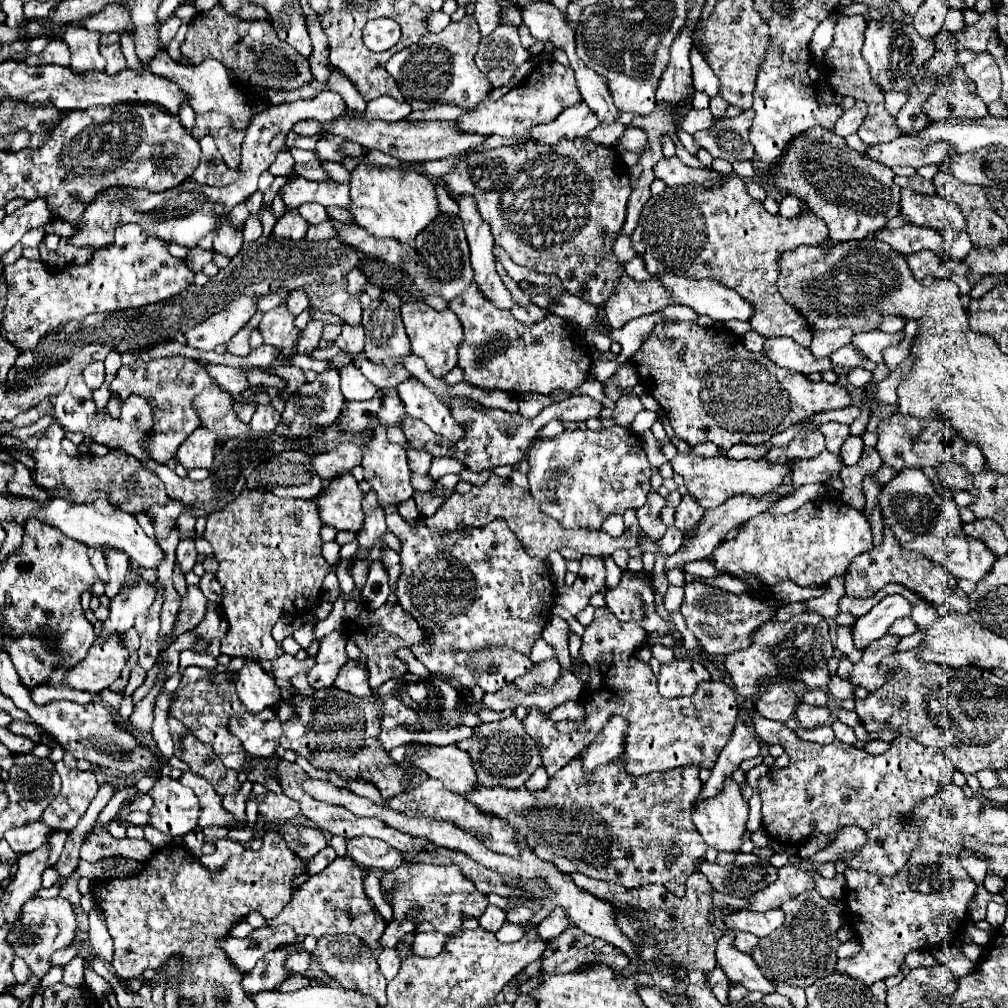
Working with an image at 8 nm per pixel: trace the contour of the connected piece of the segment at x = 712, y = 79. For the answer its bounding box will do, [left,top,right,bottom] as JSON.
[690,47,720,98]

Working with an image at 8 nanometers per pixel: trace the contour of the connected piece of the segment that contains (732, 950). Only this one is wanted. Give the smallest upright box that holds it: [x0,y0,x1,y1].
[715,908,775,994]

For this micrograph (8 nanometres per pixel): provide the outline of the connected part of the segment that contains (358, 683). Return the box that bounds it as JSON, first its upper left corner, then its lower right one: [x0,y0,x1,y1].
[333,660,373,698]

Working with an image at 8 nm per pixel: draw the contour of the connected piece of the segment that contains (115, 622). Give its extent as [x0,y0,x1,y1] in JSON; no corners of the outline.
[99,584,155,638]

